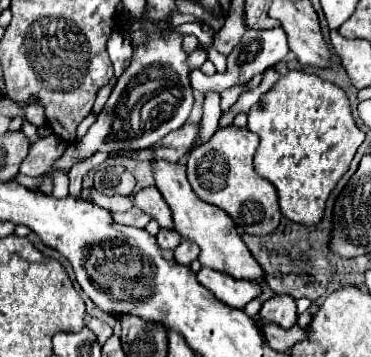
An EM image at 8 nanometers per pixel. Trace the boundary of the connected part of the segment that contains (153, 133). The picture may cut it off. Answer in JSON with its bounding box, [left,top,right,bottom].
[53,35,193,171]

